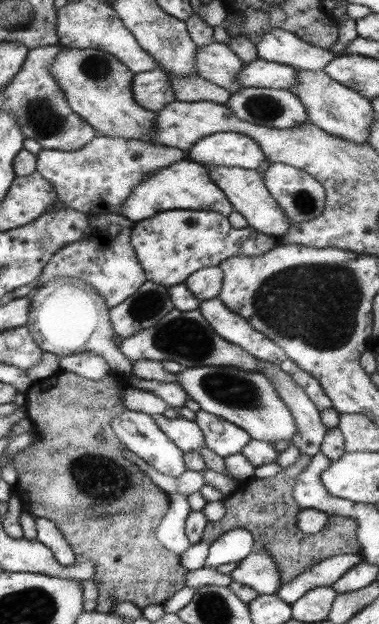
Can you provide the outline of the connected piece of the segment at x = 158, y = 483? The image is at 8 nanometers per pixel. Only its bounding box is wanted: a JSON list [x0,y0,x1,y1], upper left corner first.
[123,448,204,497]

